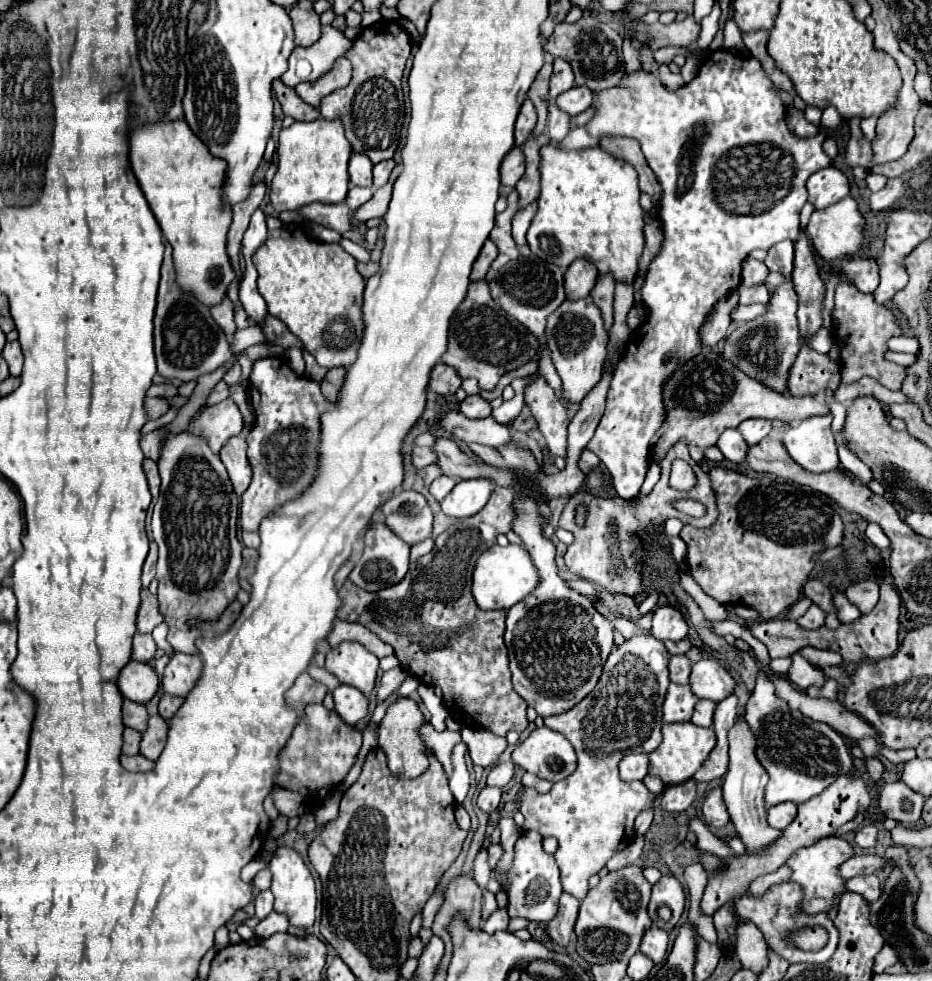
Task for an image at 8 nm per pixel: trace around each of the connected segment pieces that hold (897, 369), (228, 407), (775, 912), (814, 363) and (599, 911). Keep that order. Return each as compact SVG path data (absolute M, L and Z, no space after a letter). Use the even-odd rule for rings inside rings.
M840 281L834 294L834 339L844 343L842 349L842 381L852 383L864 375L876 379L884 387L898 391L904 377L904 367L890 363L884 359L886 353L886 339L900 335L900 327L894 321L890 309L876 305L872 295L860 293L852 283Z
M228 397L216 405L204 407L188 425L188 433L204 437L212 449L218 453L220 447L234 435L242 431L242 415L236 403Z
M788 881L788 883L774 885L764 897L742 897L738 901L736 909L738 909L738 917L756 923L756 927L764 933L766 943L770 943L770 949L774 953L780 953L780 957L784 957L788 963L824 963L824 961L828 961L828 957L834 953L834 949L838 945L838 929L826 917L826 913L804 915L798 909L800 901L802 901L802 891L798 889L798 885L794 885L794 883ZM812 925L814 927L824 927L828 931L828 943L826 943L826 947L822 947L820 951L802 951L802 949L790 945L790 941L788 941L790 933L798 933L802 927L812 927Z
M804 347L788 371L788 391L796 397L802 393L820 393L838 387L838 367L808 347Z
M630 865L620 871L610 871L600 879L598 887L590 889L586 899L580 905L580 915L576 921L576 953L594 963L608 961L628 961L640 947L644 931L652 925L648 917L648 901L650 901L652 885L644 879L642 867Z

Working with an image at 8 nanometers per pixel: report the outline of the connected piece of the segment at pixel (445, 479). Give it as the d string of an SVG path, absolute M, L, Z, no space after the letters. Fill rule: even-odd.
M448 475L436 477L436 479L432 481L432 485L430 485L430 493L432 493L432 497L434 497L436 501L442 501L442 499L452 491L452 487L454 487L456 483L458 483L458 481L456 481L454 477L448 477Z

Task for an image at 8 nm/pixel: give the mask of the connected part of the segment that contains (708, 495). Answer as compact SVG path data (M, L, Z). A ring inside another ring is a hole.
M680 441L664 457L664 461L662 461L662 475L660 475L660 481L654 485L652 493L638 495L636 499L627 501L618 497L612 487L607 486L603 493L593 495L592 493L582 491L578 497L570 497L570 501L566 503L566 507L562 511L560 527L574 533L574 543L568 545L568 551L564 555L564 561L566 561L568 569L574 575L578 575L578 577L582 577L586 581L592 581L592 583L608 589L610 593L626 593L626 595L644 593L644 587L648 585L648 579L642 579L642 571L646 571L646 569L642 569L638 565L638 559L634 555L634 537L638 533L652 533L658 525L662 525L670 517L678 517L684 523L690 523L690 525L696 525L696 527L710 527L716 521L718 511L714 507L714 493L710 489L708 473L698 471L696 487L690 493L688 491L676 491L676 489L672 489L668 485L670 465L672 465L674 459L684 459L692 467L698 467L698 463L690 459L686 445ZM680 497L700 499L700 503L706 507L704 517L694 519L690 515L680 513L674 507L674 501L678 501ZM578 505L584 505L586 507L586 521L584 521L582 527L576 523L576 507Z

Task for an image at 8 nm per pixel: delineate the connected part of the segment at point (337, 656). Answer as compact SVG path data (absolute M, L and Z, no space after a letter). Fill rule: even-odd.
M344 641L326 653L326 669L336 675L340 683L352 685L368 695L376 683L378 657L360 643Z

